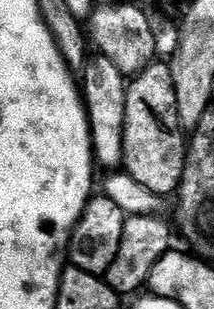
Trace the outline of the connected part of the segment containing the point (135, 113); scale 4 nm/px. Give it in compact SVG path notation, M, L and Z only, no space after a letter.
M155 60L146 69L139 72L126 87L126 111L122 129L122 166L125 173L130 174L132 180L144 184L144 188L148 188L148 192L159 196L173 195L184 176L187 145L188 134L180 120L174 77L165 61Z

